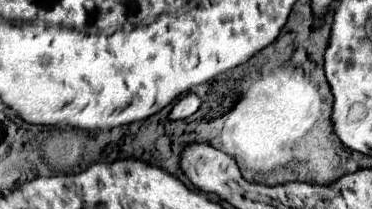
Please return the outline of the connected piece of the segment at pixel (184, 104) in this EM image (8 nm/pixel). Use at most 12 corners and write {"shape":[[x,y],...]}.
{"shape":[[186,95],[172,107],[172,121],[196,113],[200,99]]}

